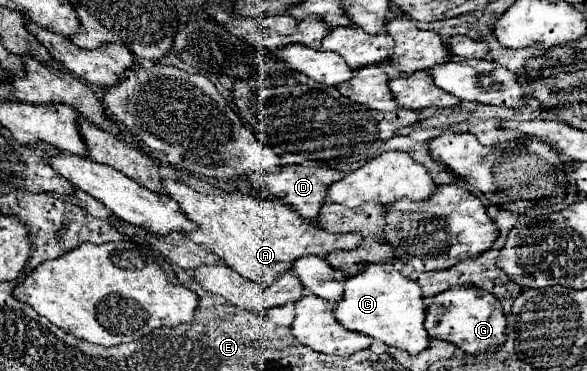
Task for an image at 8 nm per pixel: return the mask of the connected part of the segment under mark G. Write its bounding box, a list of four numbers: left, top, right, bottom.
[425,285,507,355]

